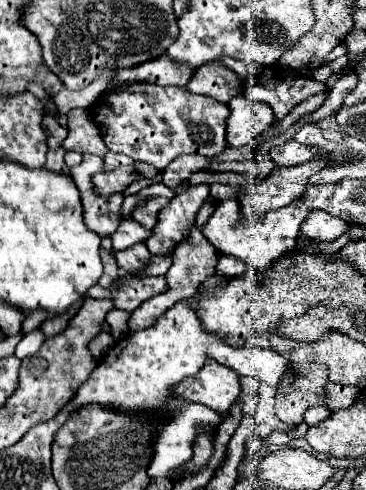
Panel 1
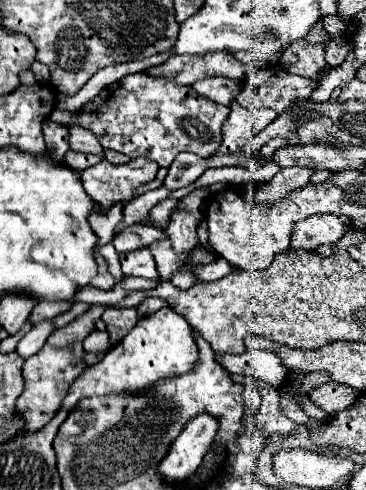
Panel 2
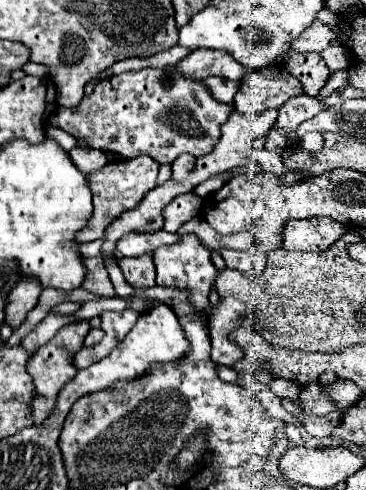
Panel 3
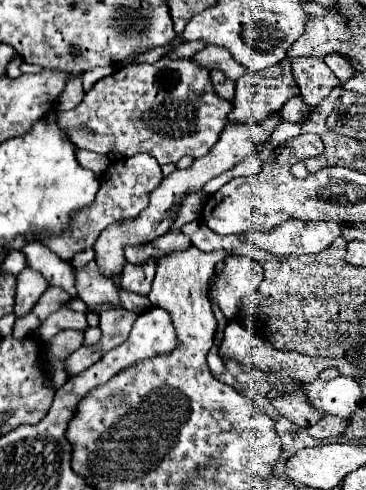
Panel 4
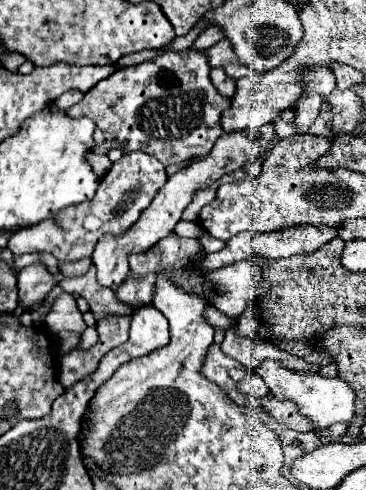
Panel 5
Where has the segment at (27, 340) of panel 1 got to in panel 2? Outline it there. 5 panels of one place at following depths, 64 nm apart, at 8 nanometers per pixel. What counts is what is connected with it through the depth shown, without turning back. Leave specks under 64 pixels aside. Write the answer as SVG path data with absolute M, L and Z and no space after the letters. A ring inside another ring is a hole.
M42 320L42 322L38 322L20 342L18 342L18 354L22 356L22 358L30 358L32 354L36 354L44 344L46 344L46 340L48 340L48 336L50 336L50 332L54 330L54 322L52 320Z

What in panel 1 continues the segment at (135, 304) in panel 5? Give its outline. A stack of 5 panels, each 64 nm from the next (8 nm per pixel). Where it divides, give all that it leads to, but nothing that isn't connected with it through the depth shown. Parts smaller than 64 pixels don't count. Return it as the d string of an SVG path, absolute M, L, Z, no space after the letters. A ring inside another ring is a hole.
M136 244L122 252L114 252L114 256L116 256L118 266L124 272L132 272L132 274L140 272L140 268L144 268L144 264L148 264L148 260L150 260L150 252L148 252L146 244Z

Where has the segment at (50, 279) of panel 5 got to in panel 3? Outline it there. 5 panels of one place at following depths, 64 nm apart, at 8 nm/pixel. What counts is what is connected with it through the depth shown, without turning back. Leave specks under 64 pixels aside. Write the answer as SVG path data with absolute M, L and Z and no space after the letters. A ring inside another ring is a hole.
M18 280L14 288L8 294L8 306L6 306L6 322L12 328L18 328L20 322L24 322L26 314L38 304L42 288L36 284L36 280Z

